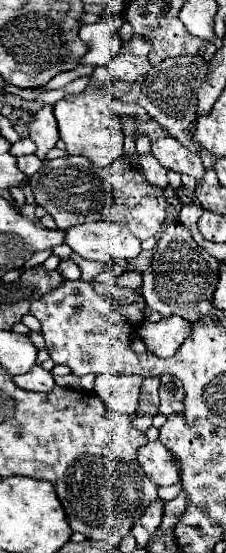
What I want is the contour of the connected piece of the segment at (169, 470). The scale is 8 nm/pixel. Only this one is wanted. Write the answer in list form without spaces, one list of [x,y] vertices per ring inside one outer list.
[[[161,441],[139,447],[137,461],[155,485],[175,485],[179,481],[179,471],[173,463],[173,457]]]

